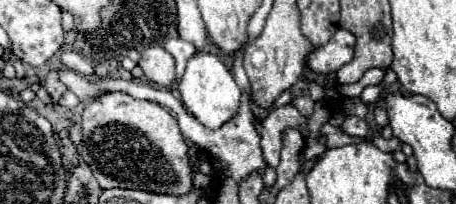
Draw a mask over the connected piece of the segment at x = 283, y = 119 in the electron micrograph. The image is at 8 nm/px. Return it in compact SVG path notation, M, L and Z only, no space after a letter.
M285 104L277 110L273 110L265 120L261 120L259 124L259 136L261 136L261 150L263 150L263 158L267 162L267 166L277 168L279 164L279 152L281 152L281 132L285 128L297 128L303 134L307 134L307 126L305 126L307 118L293 106L293 104Z

